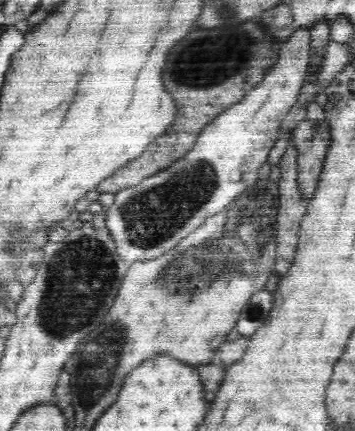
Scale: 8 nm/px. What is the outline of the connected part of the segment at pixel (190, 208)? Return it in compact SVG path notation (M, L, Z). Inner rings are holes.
M298 30L285 42L281 43L277 62L265 73L258 86L232 105L200 132L199 139L181 160L172 167L164 168L148 180L141 180L132 188L120 190L115 194L115 202L108 207L108 216L112 216L112 239L124 262L132 265L137 261L153 260L174 248L182 238L193 229L204 224L209 216L232 206L249 187L256 182L258 170L267 162L271 148L280 138L280 128L287 114L297 103L303 84L307 81L308 64L310 63L310 30Z

